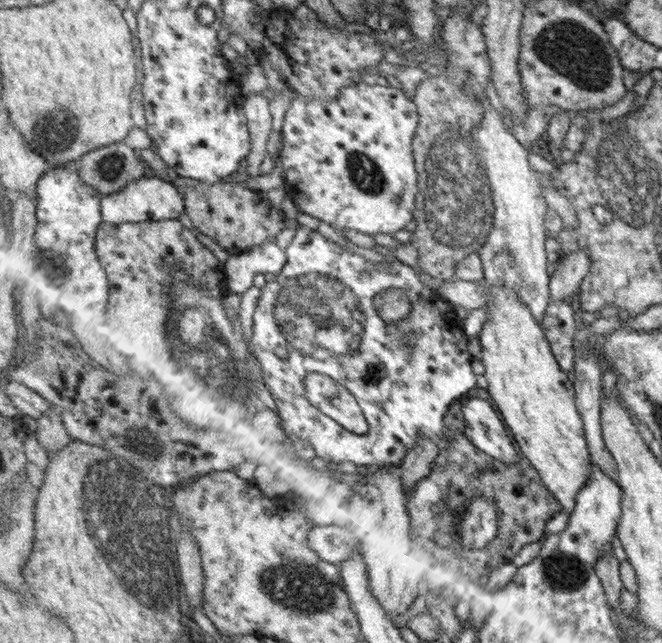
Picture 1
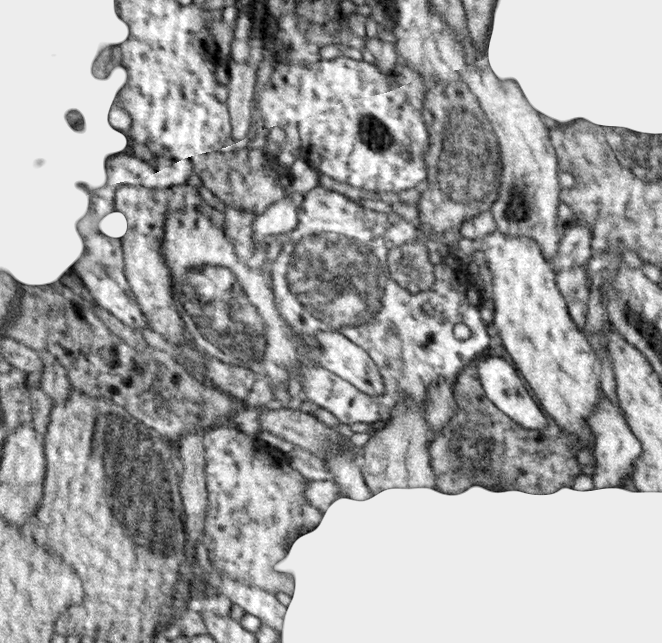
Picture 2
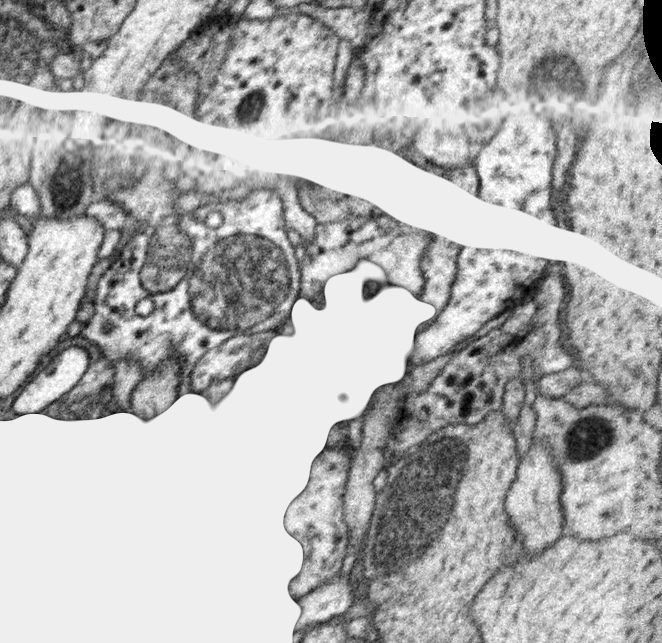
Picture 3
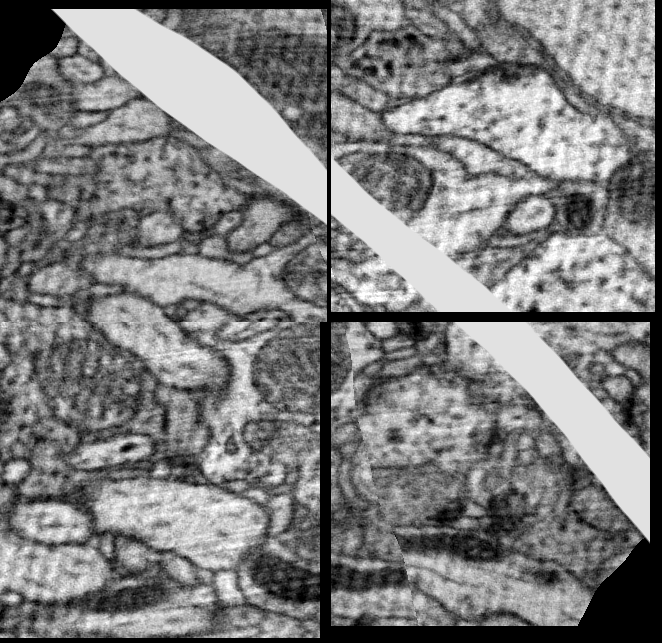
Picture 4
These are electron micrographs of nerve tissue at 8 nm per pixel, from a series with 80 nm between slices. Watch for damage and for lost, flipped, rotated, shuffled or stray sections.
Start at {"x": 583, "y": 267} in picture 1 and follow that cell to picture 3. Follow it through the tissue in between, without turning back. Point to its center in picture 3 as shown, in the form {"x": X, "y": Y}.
{"x": 10, "y": 244}

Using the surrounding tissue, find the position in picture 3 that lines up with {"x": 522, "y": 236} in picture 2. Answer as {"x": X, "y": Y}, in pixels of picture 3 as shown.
{"x": 58, "y": 225}

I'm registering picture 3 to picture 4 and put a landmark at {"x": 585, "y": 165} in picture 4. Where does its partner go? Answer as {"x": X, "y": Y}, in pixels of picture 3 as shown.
{"x": 514, "y": 135}

